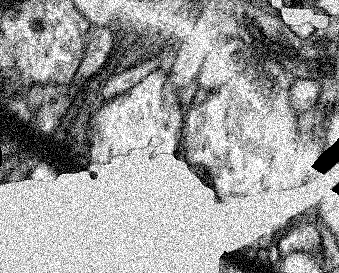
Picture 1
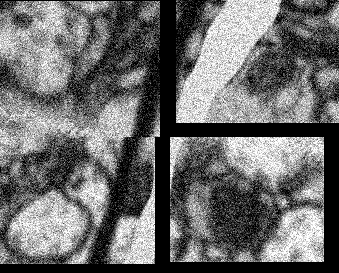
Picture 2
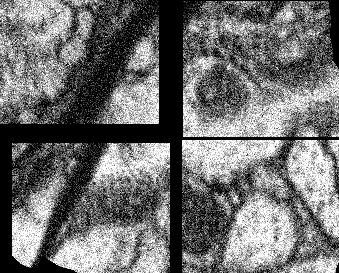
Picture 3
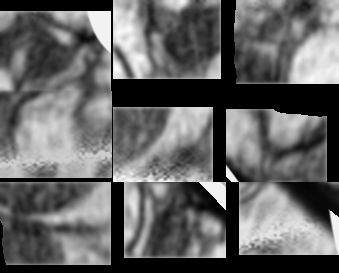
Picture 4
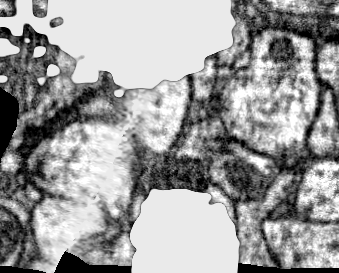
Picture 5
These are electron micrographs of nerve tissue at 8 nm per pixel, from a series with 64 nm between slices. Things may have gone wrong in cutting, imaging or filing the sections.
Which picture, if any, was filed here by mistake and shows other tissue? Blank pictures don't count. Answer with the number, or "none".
none

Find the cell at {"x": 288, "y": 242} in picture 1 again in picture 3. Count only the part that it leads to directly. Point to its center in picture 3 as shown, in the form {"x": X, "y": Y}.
{"x": 267, "y": 180}

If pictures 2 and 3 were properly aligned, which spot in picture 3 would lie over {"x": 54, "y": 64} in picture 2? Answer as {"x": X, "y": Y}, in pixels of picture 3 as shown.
{"x": 37, "y": 46}

